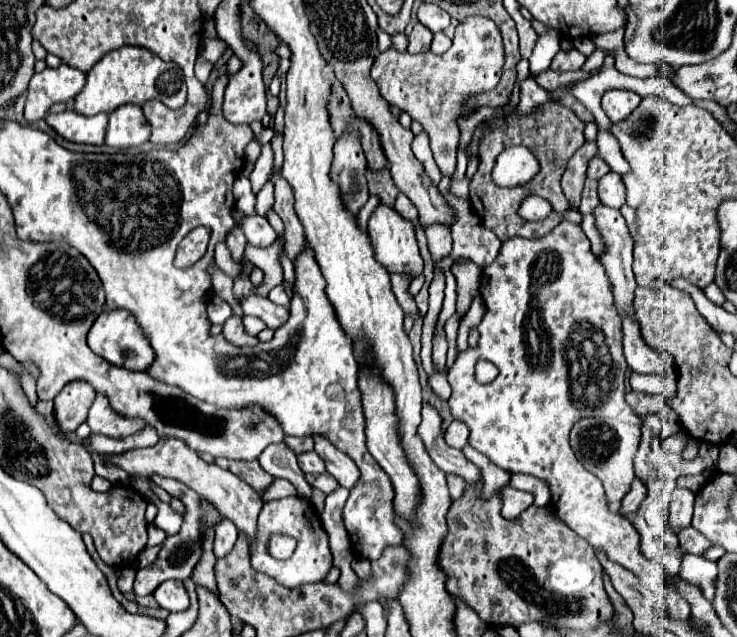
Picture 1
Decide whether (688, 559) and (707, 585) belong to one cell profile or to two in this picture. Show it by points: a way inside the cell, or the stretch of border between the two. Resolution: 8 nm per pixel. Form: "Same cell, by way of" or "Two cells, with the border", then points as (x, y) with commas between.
Same cell, by way of (702, 571)

